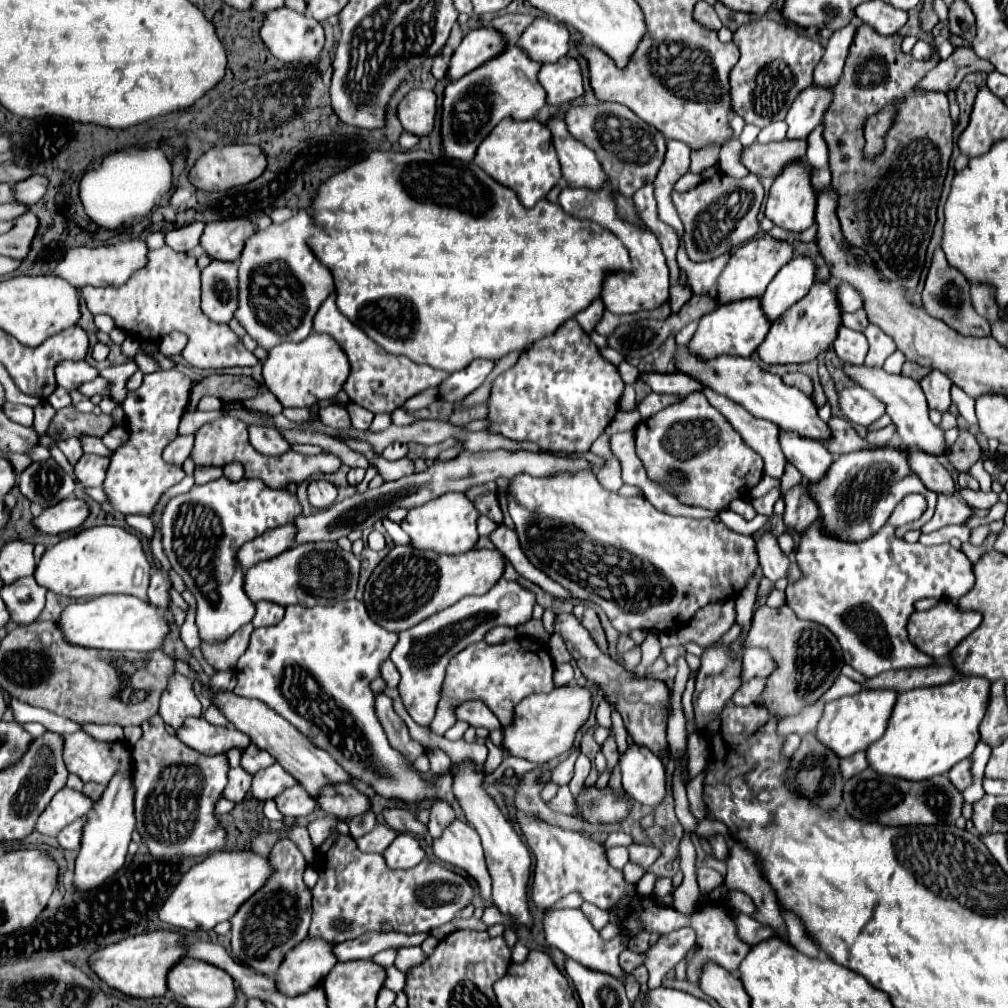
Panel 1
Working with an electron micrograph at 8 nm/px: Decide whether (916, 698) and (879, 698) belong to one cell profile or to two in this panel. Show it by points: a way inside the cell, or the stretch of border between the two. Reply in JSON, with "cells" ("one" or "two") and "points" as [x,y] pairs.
{"cells":"two","points":[[866,751],[873,743],[878,742],[886,734],[888,722],[890,722],[891,713],[894,711],[898,694]]}

